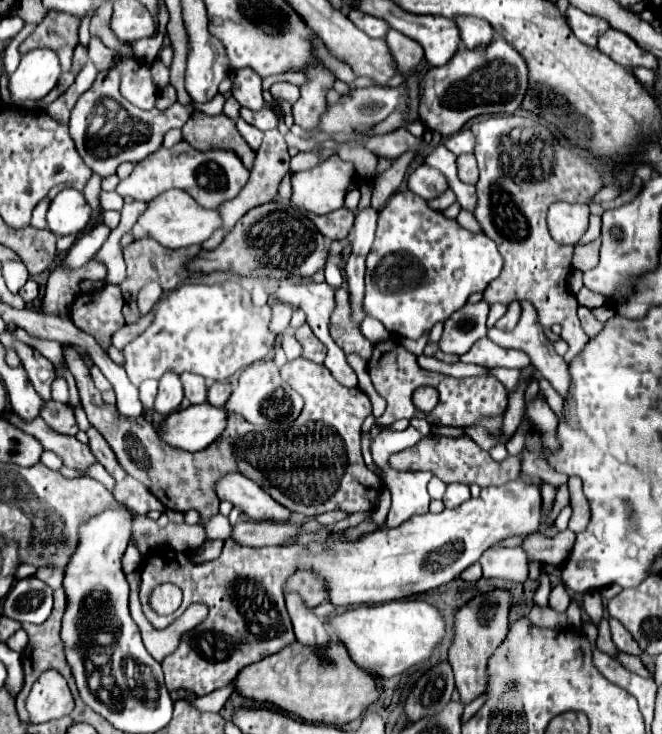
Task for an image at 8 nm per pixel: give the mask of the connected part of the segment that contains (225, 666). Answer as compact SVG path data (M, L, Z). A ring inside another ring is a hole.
M233 538L225 540L223 552L215 562L195 564L175 550L153 550L141 568L141 604L145 618L159 630L171 626L191 604L199 602L209 608L207 618L181 636L179 646L163 662L165 684L169 692L191 690L197 696L211 694L231 684L239 672L265 656L279 652L295 640L289 614L283 600L285 580L299 570L303 546L241 546ZM171 582L183 590L183 604L169 616L159 616L149 608L149 594L157 584Z

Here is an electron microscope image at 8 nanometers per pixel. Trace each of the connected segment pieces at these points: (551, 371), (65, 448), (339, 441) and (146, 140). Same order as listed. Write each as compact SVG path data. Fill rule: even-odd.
M523 300L521 302L521 308L523 308L523 314L521 314L521 320L519 320L519 326L513 330L513 332L503 332L495 326L487 330L487 336L497 342L499 346L503 348L515 348L515 350L523 350L529 358L531 358L531 364L535 366L535 370L549 380L549 384L561 394L563 400L567 400L567 394L569 394L569 386L571 386L571 374L569 374L569 364L553 350L551 342L547 340L543 328L539 326L539 320L537 320L537 310L535 306L531 306L531 302Z
M13 412L5 414L5 418L11 424L25 430L27 434L35 436L43 444L45 450L51 450L51 452L59 454L63 458L63 464L69 466L69 468L85 470L95 462L95 456L91 454L87 444L79 442L75 436L65 436L65 434L59 434L55 430L49 430L49 426L43 422L43 418L35 418L33 422L23 422Z
M65 344L63 360L77 382L81 404L91 426L97 428L109 442L115 456L119 458L119 464L133 478L143 482L169 510L197 510L201 514L201 522L209 520L219 512L220 504L213 486L219 476L231 470L249 476L253 482L263 486L263 490L269 492L275 502L307 518L325 514L329 510L343 510L347 514L371 512L377 506L383 484L379 476L365 466L361 456L361 426L371 414L371 402L359 388L347 388L337 382L323 364L297 358L280 369L283 381L297 390L305 400L303 412L289 430L253 426L253 430L261 430L261 434L251 434L251 424L245 418L231 414L225 432L211 446L199 452L187 452L167 446L159 438L157 428L143 416L123 418L115 406L103 404L101 392L91 382L89 364L77 348ZM289 434L291 440L297 442L295 446L301 444L303 454L283 454Z
M115 68L99 72L97 80L93 86L83 92L71 112L69 120L69 132L75 142L75 148L83 162L99 174L101 178L111 176L117 172L117 166L121 162L141 162L145 156L151 154L151 138L163 138L171 128L183 128L187 118L191 116L191 108L209 112L209 114L221 114L225 104L225 98L217 94L211 102L207 104L193 104L193 106L183 106L175 102L167 110L141 110L133 104L129 104L121 92L119 92L119 72Z

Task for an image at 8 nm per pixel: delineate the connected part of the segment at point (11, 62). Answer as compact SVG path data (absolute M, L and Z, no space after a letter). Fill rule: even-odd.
M25 24L23 30L9 42L9 48L5 48L5 72L8 75L13 74L15 68L19 66L21 60L21 56L19 56L19 52L17 52L19 44L35 30L35 26L37 26L37 24Z

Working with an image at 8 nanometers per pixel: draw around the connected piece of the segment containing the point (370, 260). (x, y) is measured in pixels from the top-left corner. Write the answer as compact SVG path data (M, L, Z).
M401 190L393 194L385 208L379 212L375 242L367 256L365 314L377 318L391 334L417 340L437 322L445 322L455 310L459 310L471 292L485 290L487 284L499 276L501 266L503 258L491 238L459 228L455 220L449 220L441 212L431 210L427 202L411 190Z

